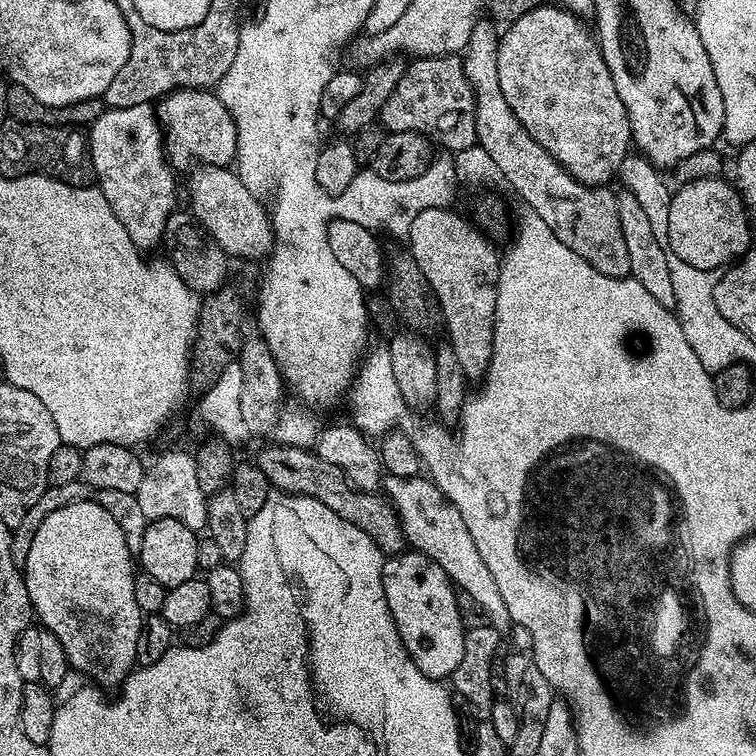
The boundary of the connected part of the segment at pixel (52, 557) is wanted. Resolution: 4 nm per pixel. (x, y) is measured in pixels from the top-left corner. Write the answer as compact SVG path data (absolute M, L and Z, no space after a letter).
M74 498L66 506L54 510L54 514L46 517L42 526L38 526L22 566L24 585L35 619L40 619L39 623L54 633L58 642L62 642L69 665L75 671L77 668L82 675L89 676L93 685L104 690L123 685L137 667L138 634L146 616L134 598L137 573L132 572L132 564L134 568L134 554L130 546L126 546L126 534L122 534L122 526L114 522L110 510L91 498Z

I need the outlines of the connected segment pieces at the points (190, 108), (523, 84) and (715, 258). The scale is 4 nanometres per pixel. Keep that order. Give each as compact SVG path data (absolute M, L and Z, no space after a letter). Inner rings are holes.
M178 88L158 104L158 115L166 141L166 155L173 169L197 165L228 166L236 158L236 123L215 91L203 88ZM196 160L196 161L192 161Z
M541 3L540 7L522 14L522 18L511 21L505 27L508 29L502 32L497 46L498 86L531 138L548 151L574 179L594 188L608 186L633 147L630 118L626 114L626 106L622 106L622 98L618 98L614 78L602 58L597 37L590 31L589 25L587 28L584 25L587 23L581 17L552 4Z
M727 179L695 180L673 191L666 247L686 266L715 273L740 259L753 247L753 225L748 222L744 199Z

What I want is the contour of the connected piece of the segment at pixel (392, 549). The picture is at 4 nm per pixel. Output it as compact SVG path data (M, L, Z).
M269 443L269 448L264 448L254 457L254 463L261 468L271 487L277 493L290 496L309 496L322 506L334 510L338 518L346 518L358 530L370 534L370 538L385 554L400 554L405 551L406 541L404 532L400 529L400 518L396 515L392 505L383 495L376 492L358 492L349 484L330 462L320 459L315 451L306 448L291 448L288 444Z

